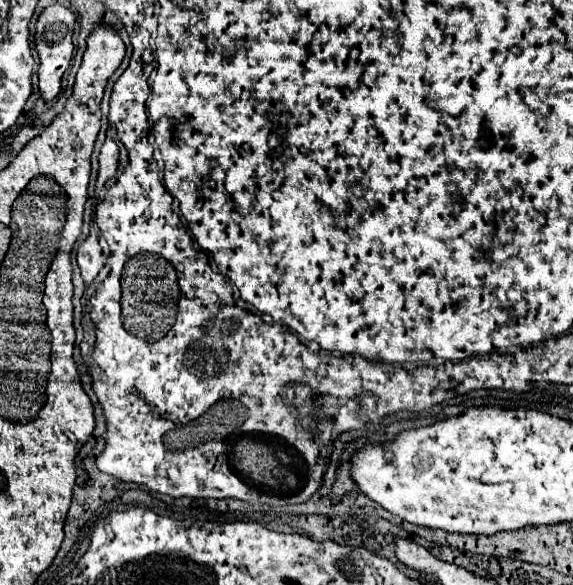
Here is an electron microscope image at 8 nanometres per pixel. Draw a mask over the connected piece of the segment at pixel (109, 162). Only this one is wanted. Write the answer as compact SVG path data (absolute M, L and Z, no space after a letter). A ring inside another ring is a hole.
M106 138L100 150L96 188L102 188L104 182L108 182L118 172L118 168L120 168L119 148L112 139Z

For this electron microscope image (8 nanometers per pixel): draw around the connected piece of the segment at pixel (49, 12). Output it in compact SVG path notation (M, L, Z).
M52 4L48 6L36 24L36 50L40 56L40 66L38 66L38 80L40 80L40 96L42 100L50 102L58 96L60 92L60 82L62 82L62 74L66 72L66 68L70 66L72 60L72 52L74 52L74 44L72 44L72 32L76 28L76 14L62 6L62 4Z

